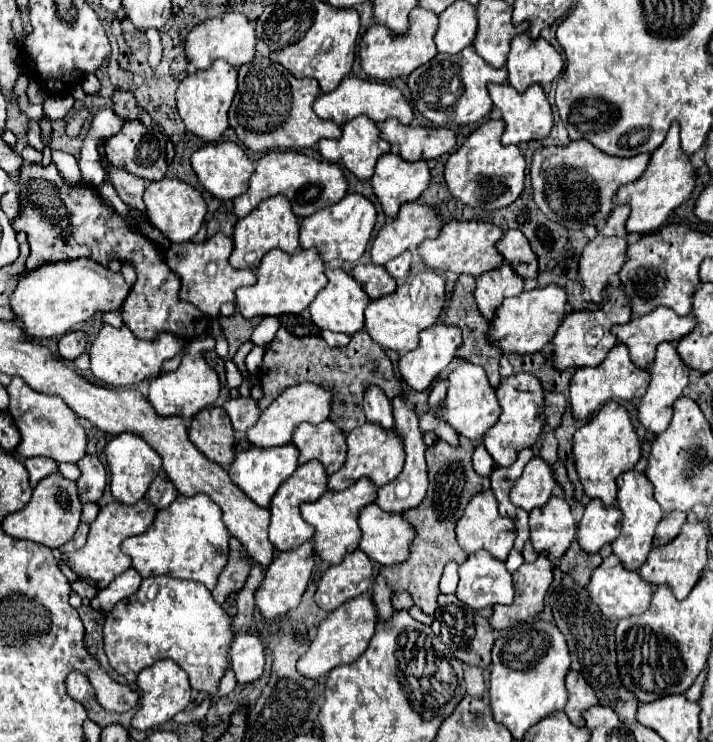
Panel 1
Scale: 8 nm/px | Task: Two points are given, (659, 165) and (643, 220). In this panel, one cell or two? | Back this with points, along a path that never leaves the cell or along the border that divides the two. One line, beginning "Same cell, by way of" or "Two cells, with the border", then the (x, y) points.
Same cell, by way of (651, 194)

